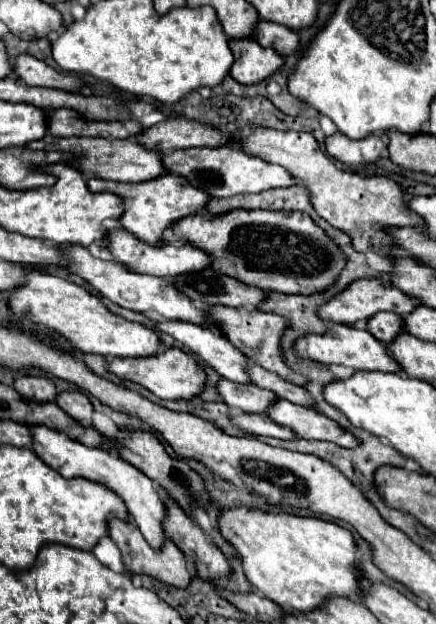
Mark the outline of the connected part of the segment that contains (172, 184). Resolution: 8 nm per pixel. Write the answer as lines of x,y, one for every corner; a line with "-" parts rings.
171,173
161,175
153,181
145,181
145,183
119,183
119,181
109,181
109,179
89,179
87,185
91,191
109,191
109,193
117,193
119,197
123,197
129,203
129,209
123,213
121,225
129,233
133,233
137,239
149,245
161,245
163,233
175,221
189,217
189,215
203,213
207,201
211,199
201,189
195,189
193,185
189,185
187,179
179,175
171,175

